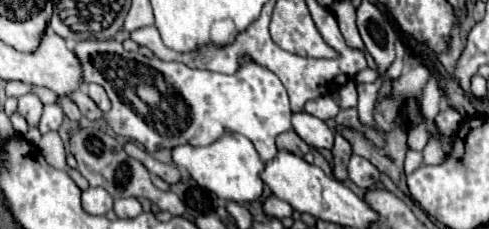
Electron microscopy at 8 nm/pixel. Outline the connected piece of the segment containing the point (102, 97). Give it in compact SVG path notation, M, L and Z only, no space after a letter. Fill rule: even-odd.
M89 84L87 86L87 94L89 94L89 98L93 98L93 102L99 106L99 110L109 110L109 98L107 98L107 94L105 94L105 90L101 88L101 86L97 86L97 84Z

